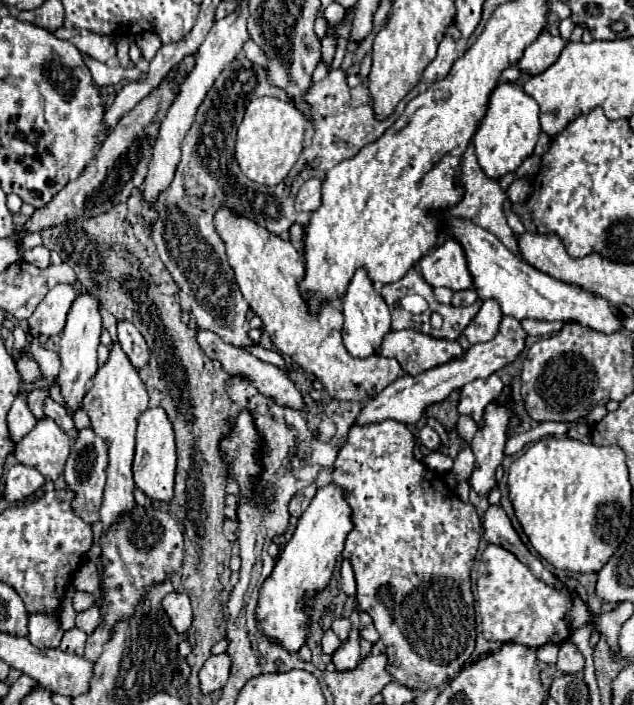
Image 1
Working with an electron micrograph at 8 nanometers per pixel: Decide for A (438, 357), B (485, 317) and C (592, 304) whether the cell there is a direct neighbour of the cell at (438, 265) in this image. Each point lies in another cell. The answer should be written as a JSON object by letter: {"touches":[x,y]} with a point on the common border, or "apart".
{"A":"apart","B":"apart","C":{"touches":[465,258]}}

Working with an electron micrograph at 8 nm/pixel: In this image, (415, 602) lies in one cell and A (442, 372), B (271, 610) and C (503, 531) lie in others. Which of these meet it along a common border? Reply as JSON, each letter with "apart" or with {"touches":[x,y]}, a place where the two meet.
{"A":{"touches":[381,421]},"B":{"touches":[351,514]},"C":{"touches":[482,529]}}

